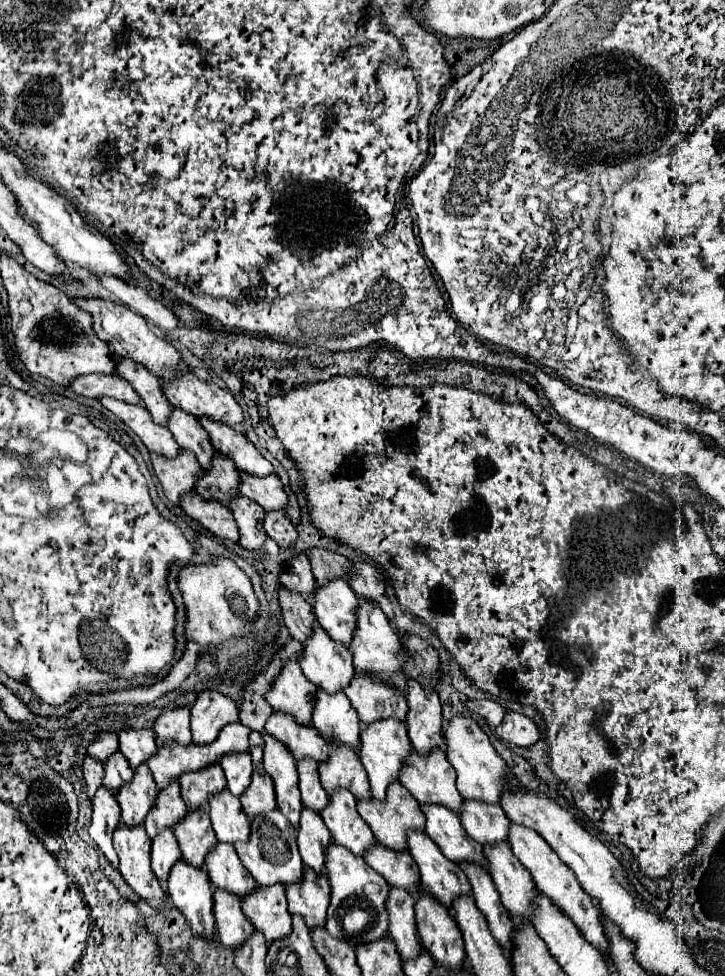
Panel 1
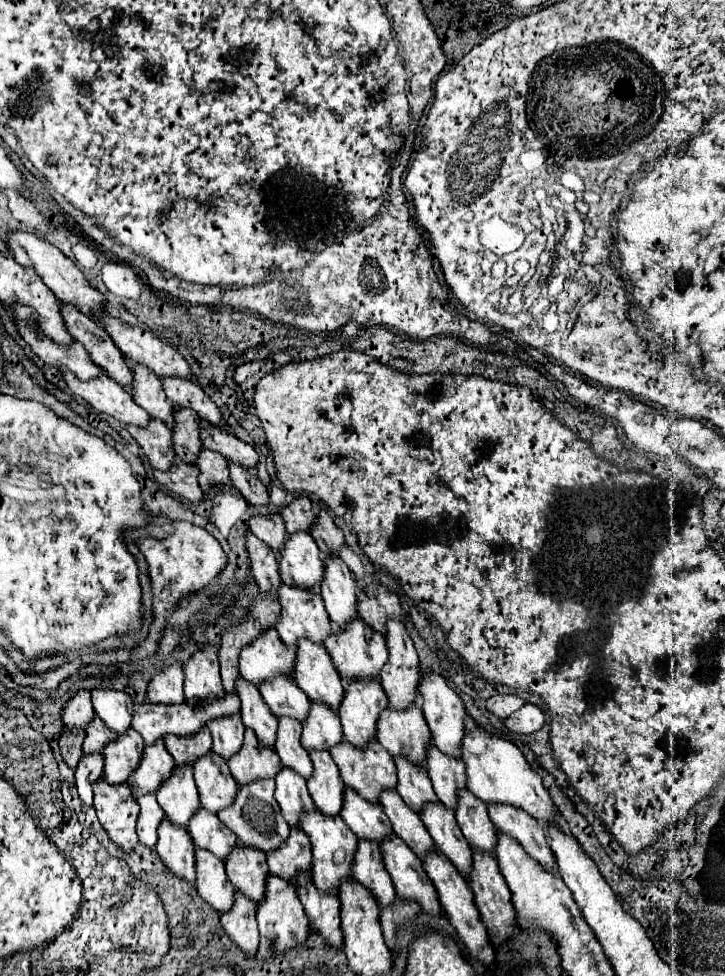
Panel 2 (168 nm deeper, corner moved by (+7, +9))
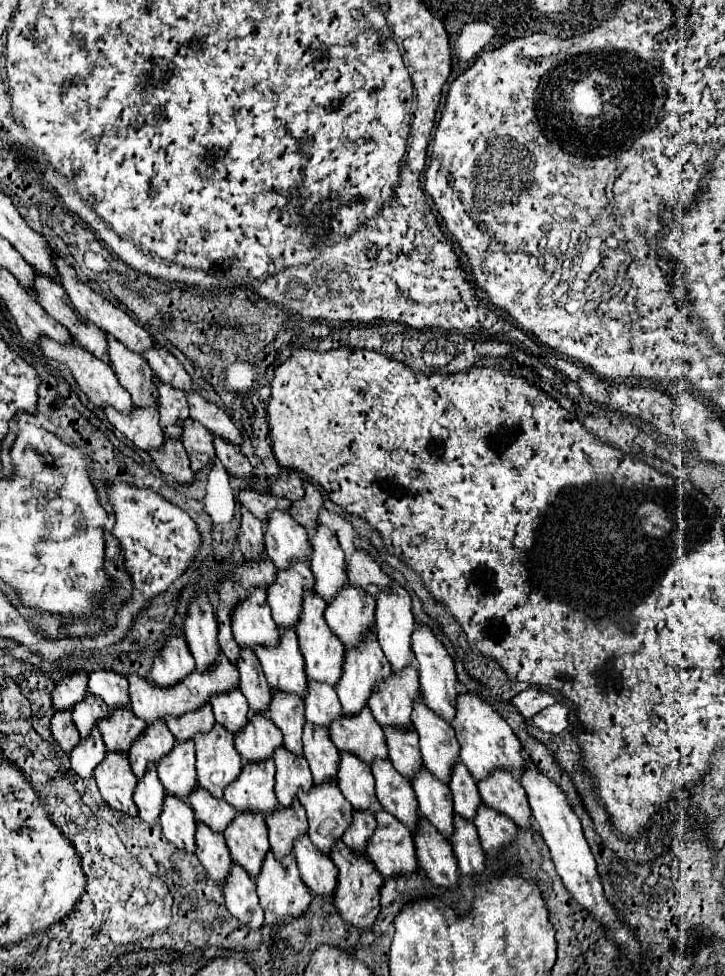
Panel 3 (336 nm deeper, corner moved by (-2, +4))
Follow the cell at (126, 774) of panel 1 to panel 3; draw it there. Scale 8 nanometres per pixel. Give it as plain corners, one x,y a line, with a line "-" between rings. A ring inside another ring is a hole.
87,695
87,701
83,701
83,705
77,705
73,709
73,721
81,733
81,739
87,739
93,731
93,727
97,727
97,723
101,719
107,719
111,715
111,711
107,709
107,705
103,705
103,701
99,701
99,697
95,695

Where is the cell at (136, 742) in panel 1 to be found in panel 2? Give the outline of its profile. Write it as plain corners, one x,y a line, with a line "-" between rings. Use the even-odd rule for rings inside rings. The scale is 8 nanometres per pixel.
94,688
94,690
90,690
90,694
92,694
94,710
106,722
106,726
116,730
118,734
124,734
132,722
134,702
132,702
130,694
112,690
112,688
108,688
108,690

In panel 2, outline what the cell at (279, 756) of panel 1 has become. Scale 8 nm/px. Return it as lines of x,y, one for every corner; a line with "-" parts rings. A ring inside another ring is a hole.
240,676
238,678
238,696
242,700
240,712
242,712
244,726
252,728
262,744
274,744
278,720
270,712
270,708
266,708
266,702
262,700
258,688
254,684
250,684
248,680
242,680
242,676

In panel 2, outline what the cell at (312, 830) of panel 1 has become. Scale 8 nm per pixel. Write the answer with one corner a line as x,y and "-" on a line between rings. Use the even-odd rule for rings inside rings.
282,766
276,780
274,798
282,808
282,816
290,826
300,826
300,810
312,810
314,802
308,794
306,780
292,768

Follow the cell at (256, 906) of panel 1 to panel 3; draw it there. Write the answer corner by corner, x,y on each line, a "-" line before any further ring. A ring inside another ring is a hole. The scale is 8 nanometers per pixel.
235,817
231,827
225,833
227,847
231,851
233,863
241,865
249,877
257,877
261,873
263,859
269,851
267,825
263,817

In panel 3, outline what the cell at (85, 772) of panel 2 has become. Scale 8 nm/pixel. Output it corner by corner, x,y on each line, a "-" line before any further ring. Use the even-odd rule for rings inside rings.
99,731
91,733
87,741
81,739
81,743
71,751
71,767
81,779
89,779
95,773
95,767
103,763
107,755
107,749
103,745
103,739
99,737

